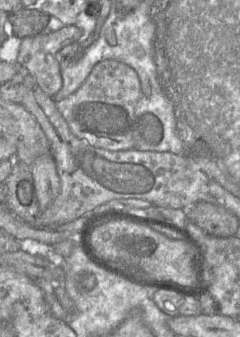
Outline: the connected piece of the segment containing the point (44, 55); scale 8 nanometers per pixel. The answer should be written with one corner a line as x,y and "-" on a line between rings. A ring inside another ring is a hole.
75,24
57,26
51,31
24,38
21,40
16,63
44,93
54,97
62,87
59,51
78,42
82,35
83,30

